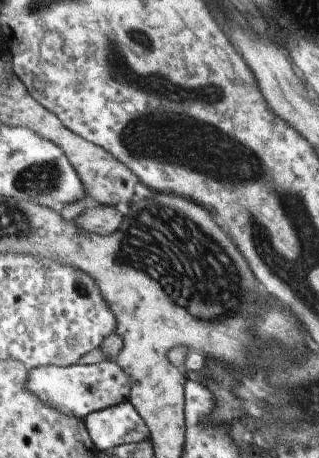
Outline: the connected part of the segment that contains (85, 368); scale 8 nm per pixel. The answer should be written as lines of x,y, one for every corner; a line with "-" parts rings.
100,359
90,364
67,366
43,365
29,368
23,388
47,406
69,418
84,419
90,412
123,403
131,386
130,380
113,360

